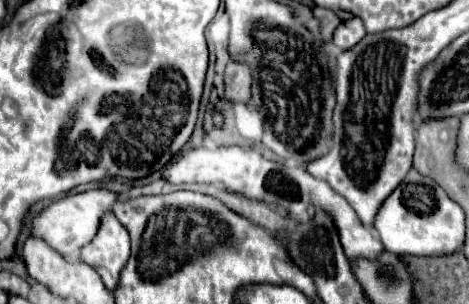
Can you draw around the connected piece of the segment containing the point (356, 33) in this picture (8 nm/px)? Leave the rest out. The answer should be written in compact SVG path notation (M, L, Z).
M354 17L354 19L348 19L348 21L342 21L336 31L334 31L334 39L332 43L338 45L340 49L348 49L350 45L354 45L356 41L360 41L360 37L366 35L366 29L364 29L364 23Z

